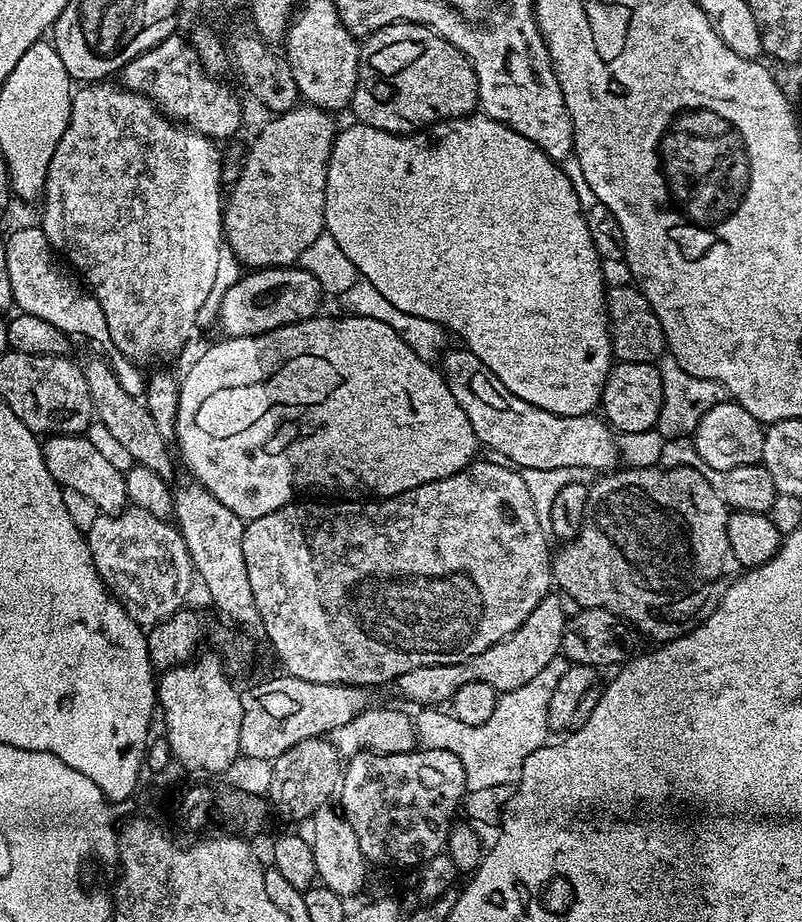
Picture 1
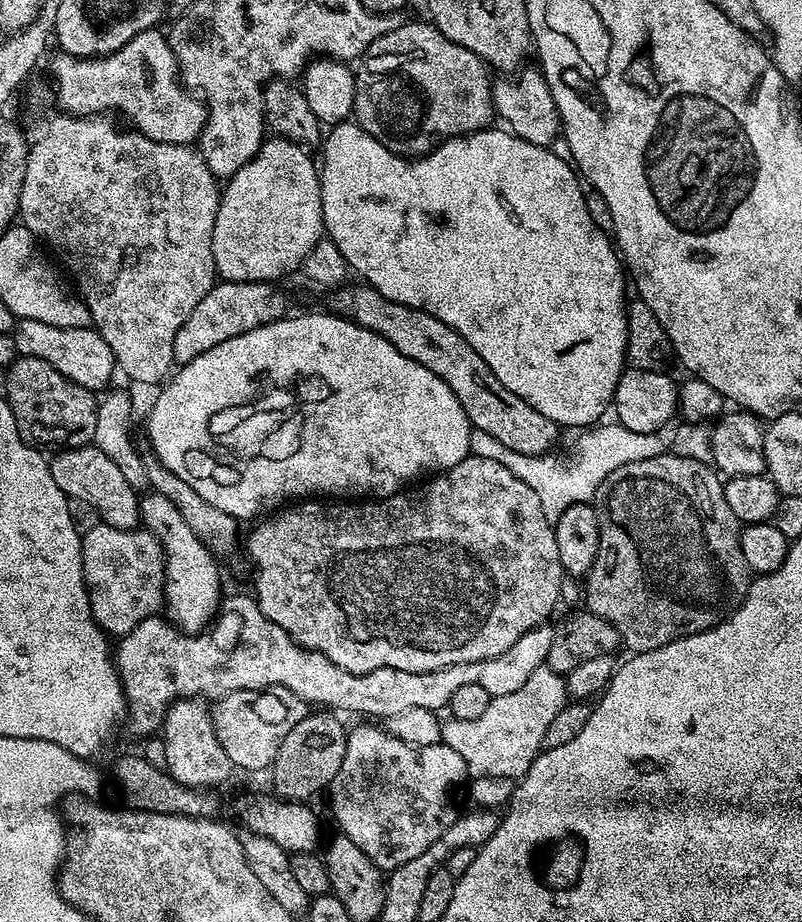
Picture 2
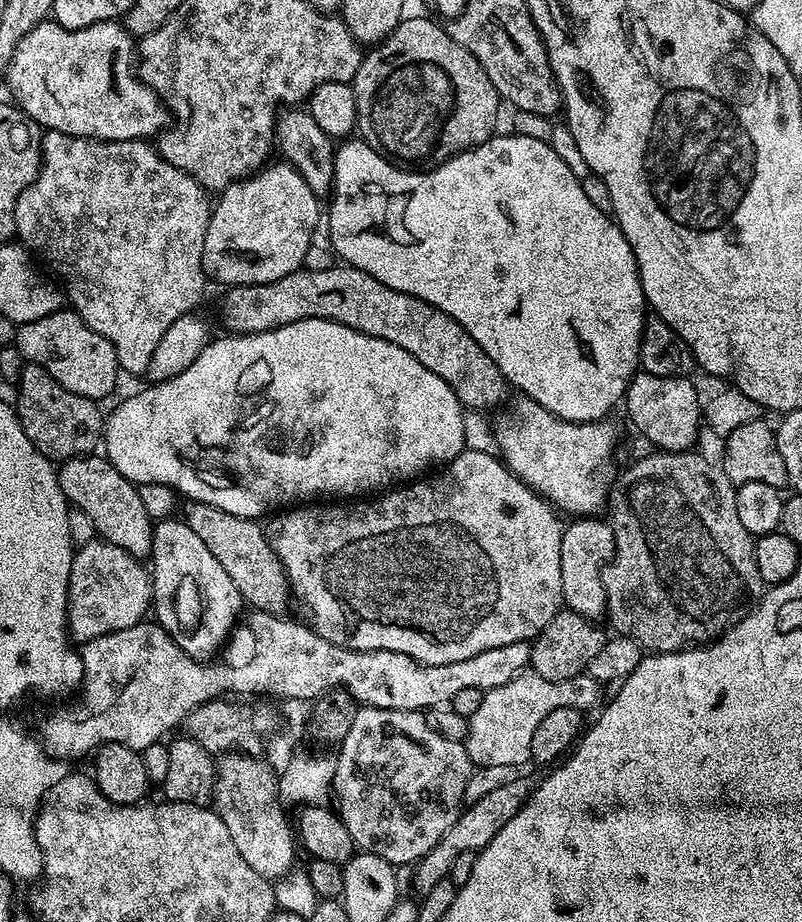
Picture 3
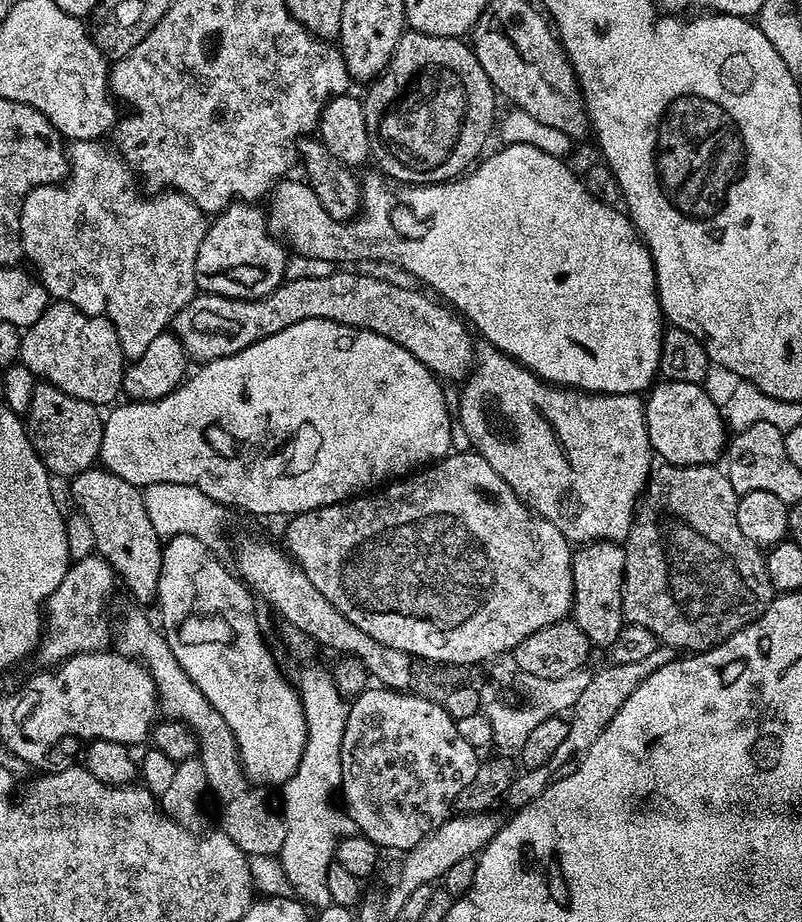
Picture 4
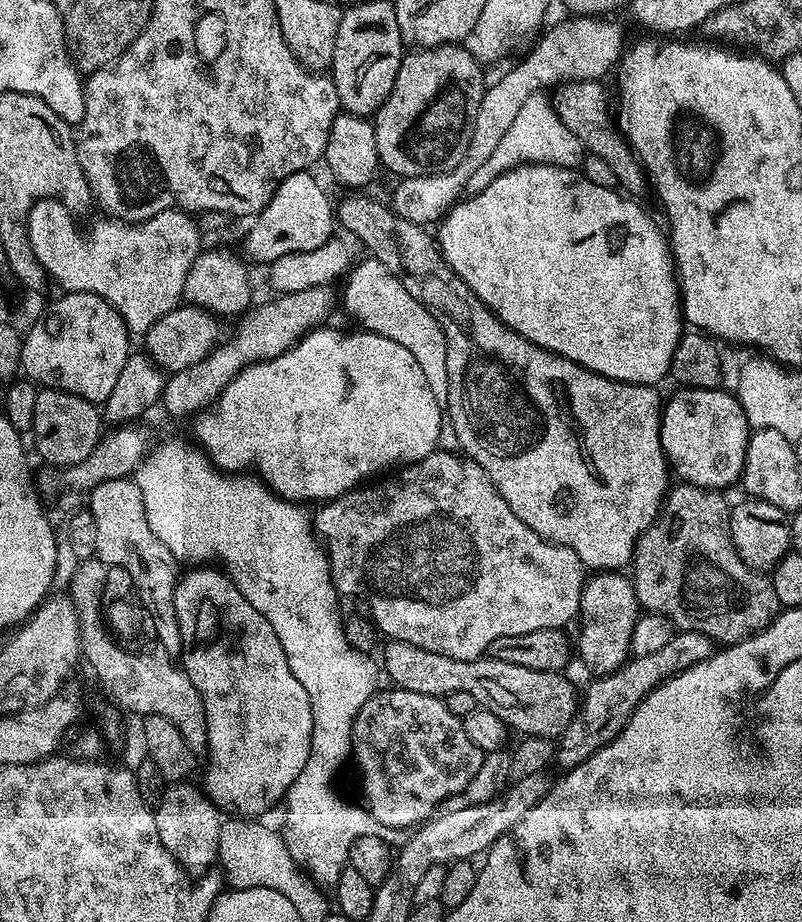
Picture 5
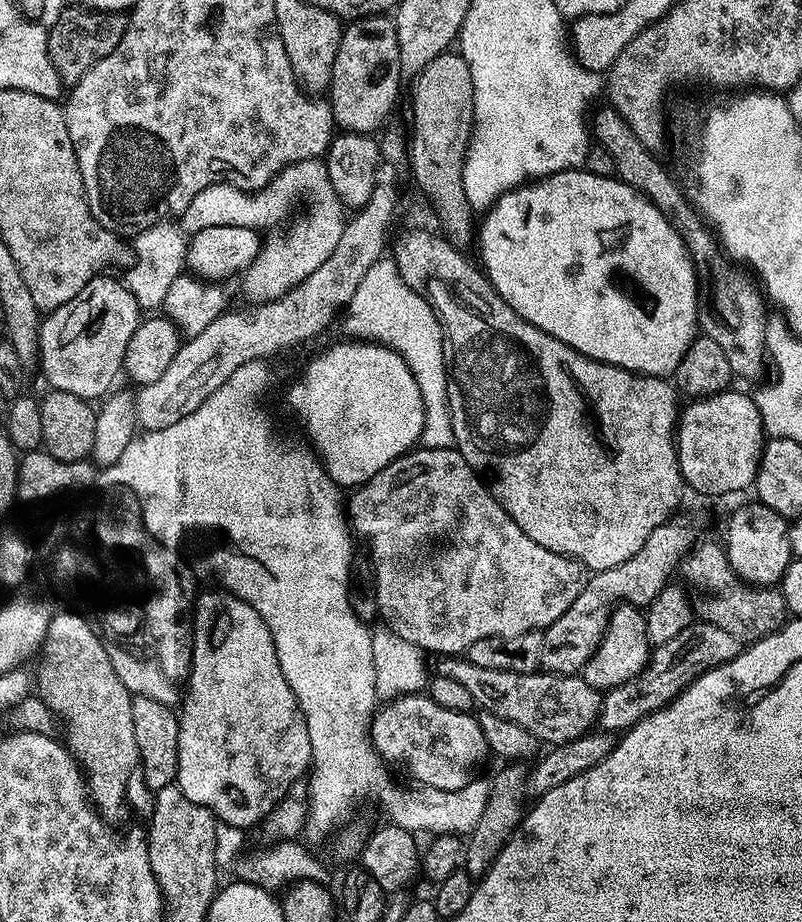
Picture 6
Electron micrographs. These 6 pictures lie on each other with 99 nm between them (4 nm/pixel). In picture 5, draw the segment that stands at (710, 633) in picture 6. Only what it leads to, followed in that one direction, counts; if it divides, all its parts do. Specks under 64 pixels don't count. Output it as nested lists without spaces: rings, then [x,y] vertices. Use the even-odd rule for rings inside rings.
[[[677,631],[654,654],[642,654],[629,659],[618,670],[609,676],[596,676],[588,689],[583,689],[578,700],[578,707],[570,726],[558,738],[556,744],[555,763],[561,764],[561,769],[567,770],[578,766],[602,746],[606,746],[626,726],[626,722],[634,714],[634,710],[641,704],[659,684],[666,683],[671,676],[682,674],[690,670],[690,666],[698,666],[706,658],[710,658],[714,651],[714,642],[706,638],[706,634],[697,632]]]

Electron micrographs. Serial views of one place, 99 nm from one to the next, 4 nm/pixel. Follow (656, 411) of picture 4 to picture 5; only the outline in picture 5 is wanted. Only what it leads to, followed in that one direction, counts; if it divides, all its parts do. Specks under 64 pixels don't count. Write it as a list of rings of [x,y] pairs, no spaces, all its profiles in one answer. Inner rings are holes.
[[[681,387],[672,397],[665,399],[660,413],[660,441],[668,467],[673,473],[680,475],[685,484],[693,484],[699,488],[715,488],[725,490],[732,483],[739,481],[744,474],[746,446],[750,429],[746,422],[746,414],[740,401],[731,391],[724,392],[719,388],[685,388]]]

